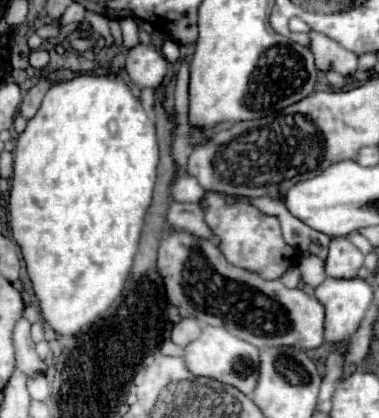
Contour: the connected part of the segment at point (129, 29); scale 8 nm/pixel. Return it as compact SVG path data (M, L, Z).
M121 19L121 31L123 31L123 45L127 49L135 47L139 43L139 29L137 29L137 23L133 19Z

